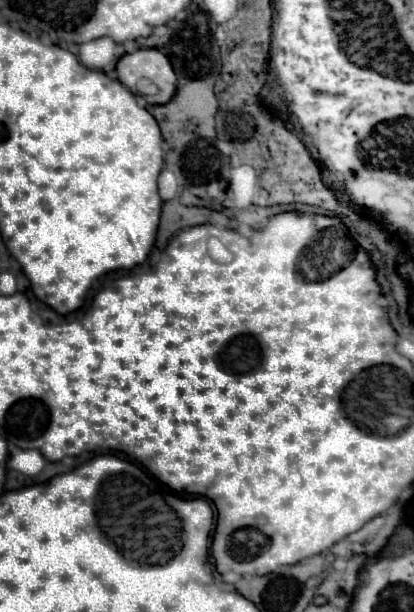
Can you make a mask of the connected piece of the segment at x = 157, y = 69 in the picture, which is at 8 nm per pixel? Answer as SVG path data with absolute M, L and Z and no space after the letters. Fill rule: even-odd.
M136 50L126 54L116 64L118 80L136 96L142 96L148 104L166 104L176 92L176 74L170 60L158 50ZM140 78L148 78L158 88L154 94L146 94Z

